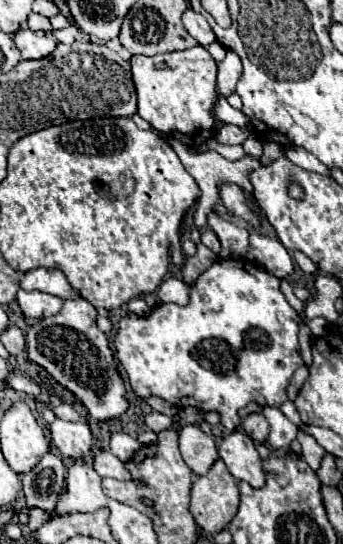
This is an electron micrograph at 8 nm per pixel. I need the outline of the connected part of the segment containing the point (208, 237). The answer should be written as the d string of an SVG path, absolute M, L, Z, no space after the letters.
M212 230L202 232L202 244L204 244L204 246L208 246L214 254L218 254L218 252L220 252L220 240L218 240L218 236L216 236Z

